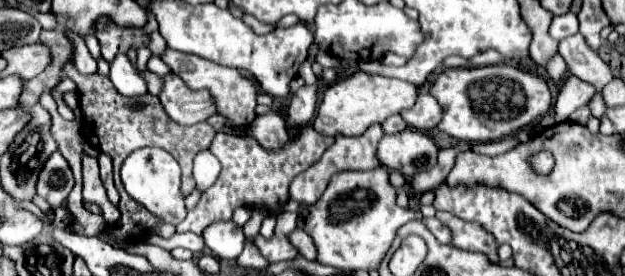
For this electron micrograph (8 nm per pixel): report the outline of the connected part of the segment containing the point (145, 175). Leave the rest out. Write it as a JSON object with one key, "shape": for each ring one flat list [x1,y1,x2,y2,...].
{"shape":[[139,148,135,150,121,168,121,180,127,194,145,206,151,214,159,216,163,222,177,226,185,214,185,196,181,192,181,168,177,160,163,148]]}

